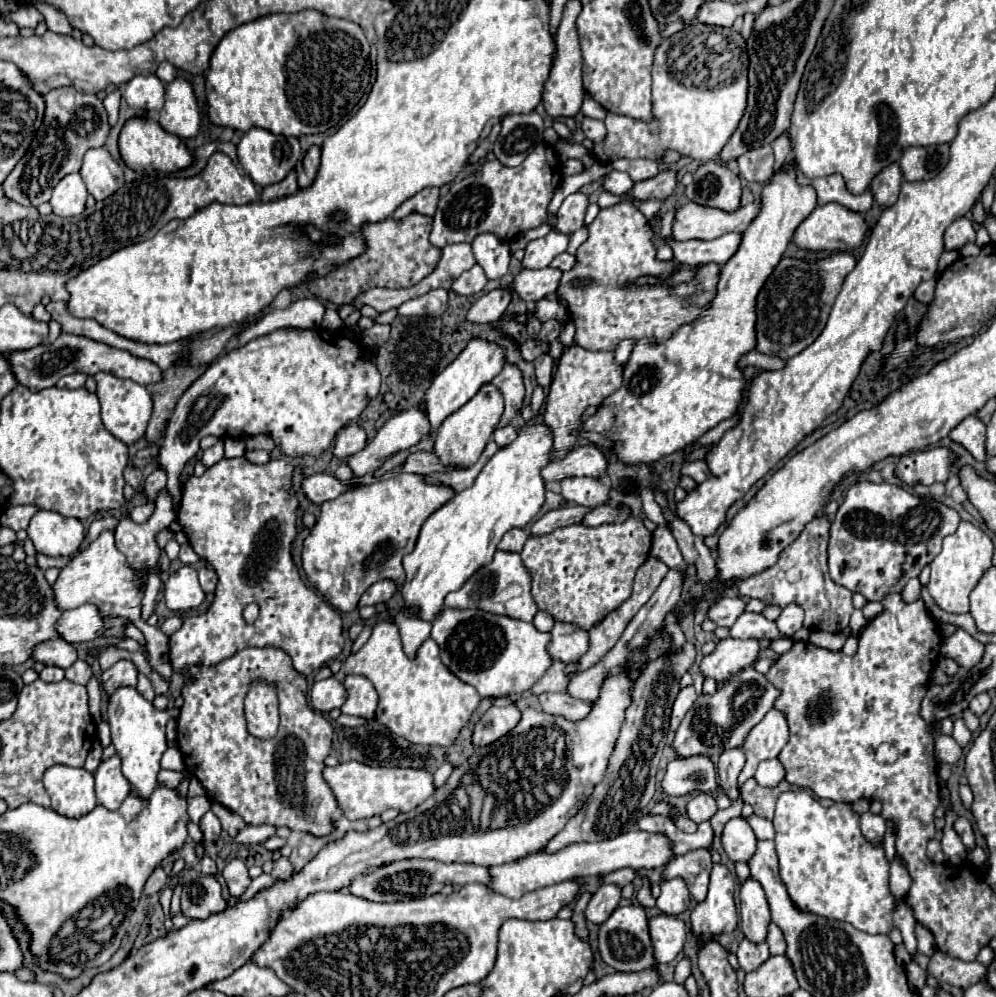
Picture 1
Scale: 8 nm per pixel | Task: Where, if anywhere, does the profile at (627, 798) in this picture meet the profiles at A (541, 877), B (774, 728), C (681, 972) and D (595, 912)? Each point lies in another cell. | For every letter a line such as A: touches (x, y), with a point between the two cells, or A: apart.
A: touches (587, 842)
B: apart
C: apart
D: apart

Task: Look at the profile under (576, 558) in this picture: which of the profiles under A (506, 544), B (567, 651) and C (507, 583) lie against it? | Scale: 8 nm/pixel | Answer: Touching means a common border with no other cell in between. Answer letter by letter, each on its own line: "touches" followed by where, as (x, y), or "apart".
A: touches (524, 544)
B: touches (574, 625)
C: touches (530, 581)

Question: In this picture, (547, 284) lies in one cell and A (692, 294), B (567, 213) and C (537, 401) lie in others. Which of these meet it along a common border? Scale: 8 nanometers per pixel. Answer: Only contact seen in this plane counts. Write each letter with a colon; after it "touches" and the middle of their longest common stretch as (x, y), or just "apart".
A: touches (559, 281)
B: apart
C: apart

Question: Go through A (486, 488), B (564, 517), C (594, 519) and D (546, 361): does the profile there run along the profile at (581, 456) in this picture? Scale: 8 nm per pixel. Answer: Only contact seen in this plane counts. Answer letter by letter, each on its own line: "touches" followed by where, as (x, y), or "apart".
A: touches (540, 467)
B: apart
C: apart
D: apart

